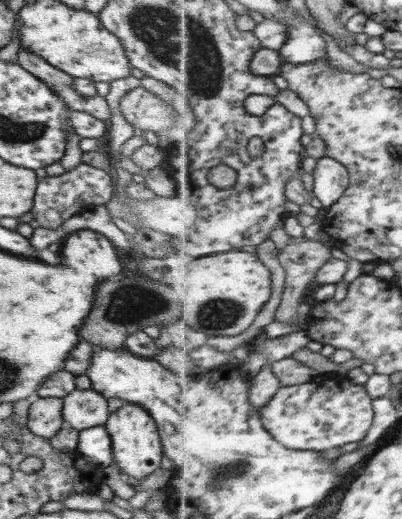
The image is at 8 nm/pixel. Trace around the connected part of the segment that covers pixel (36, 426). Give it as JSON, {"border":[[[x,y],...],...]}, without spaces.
{"border":[[[38,398],[31,400],[26,429],[35,436],[50,439],[61,429],[64,419],[61,416],[61,398]]]}

